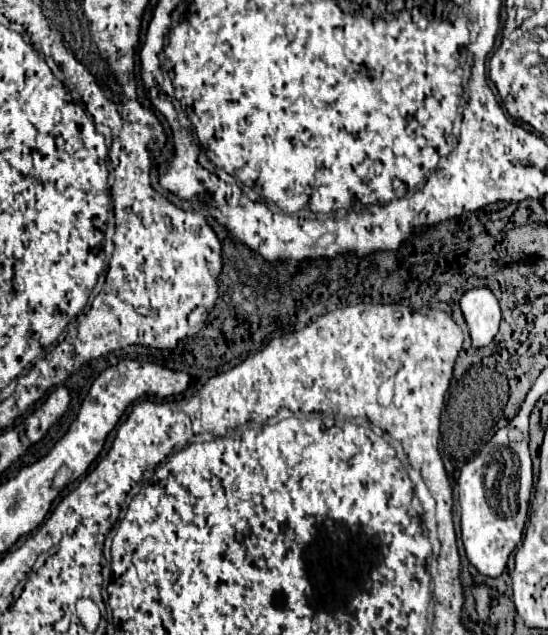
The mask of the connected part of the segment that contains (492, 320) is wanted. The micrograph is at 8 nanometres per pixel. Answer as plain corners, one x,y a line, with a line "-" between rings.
472,289
466,291
460,299
462,315
470,329
472,347
488,345
498,333
500,323
500,305
490,289

